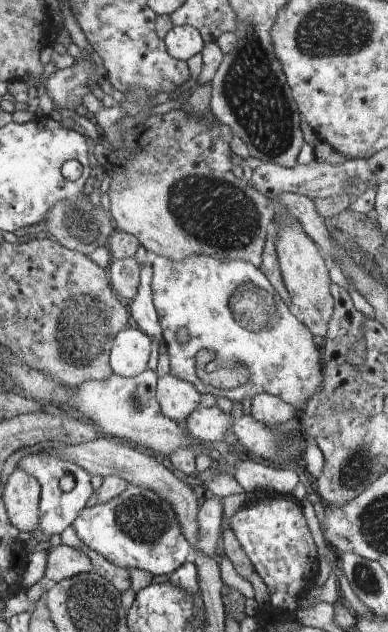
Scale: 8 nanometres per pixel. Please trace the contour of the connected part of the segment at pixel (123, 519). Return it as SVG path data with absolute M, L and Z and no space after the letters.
M128 484L120 495L103 504L83 509L72 527L88 548L99 553L103 562L121 568L138 568L153 575L169 575L193 553L191 542L180 533L180 522L173 506L154 490Z

